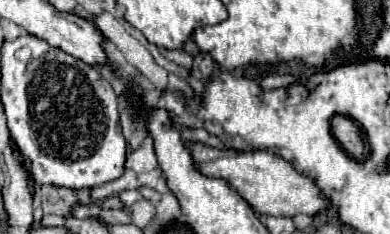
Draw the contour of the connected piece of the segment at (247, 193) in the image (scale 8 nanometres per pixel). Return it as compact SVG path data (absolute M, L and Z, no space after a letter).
M188 142L188 148L192 150L194 162L202 174L210 174L214 178L222 178L230 182L254 206L258 214L270 214L270 216L286 216L294 218L296 214L316 216L332 206L330 198L324 196L324 192L318 188L316 180L310 176L300 174L288 160L274 152L254 150L254 152L236 152L236 150L216 150L206 144Z

